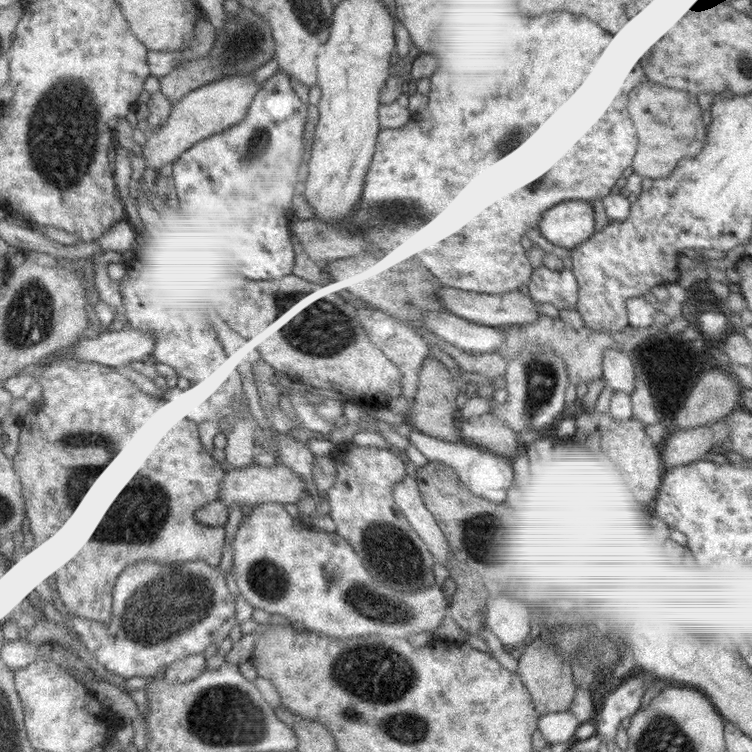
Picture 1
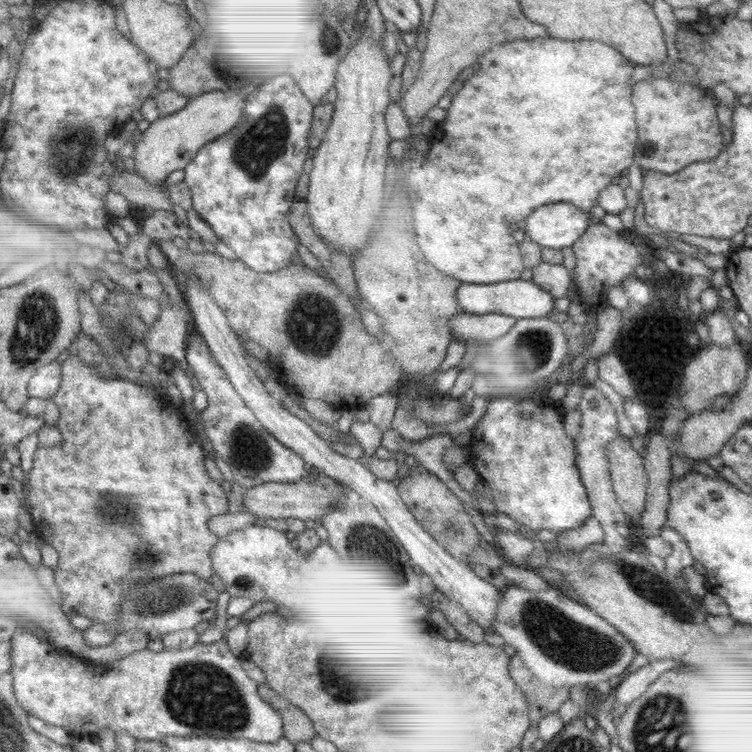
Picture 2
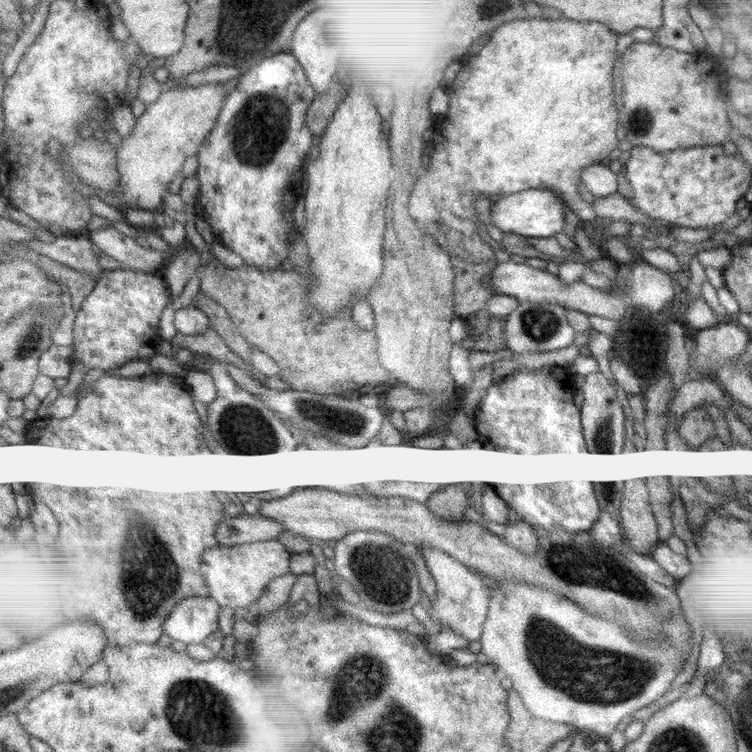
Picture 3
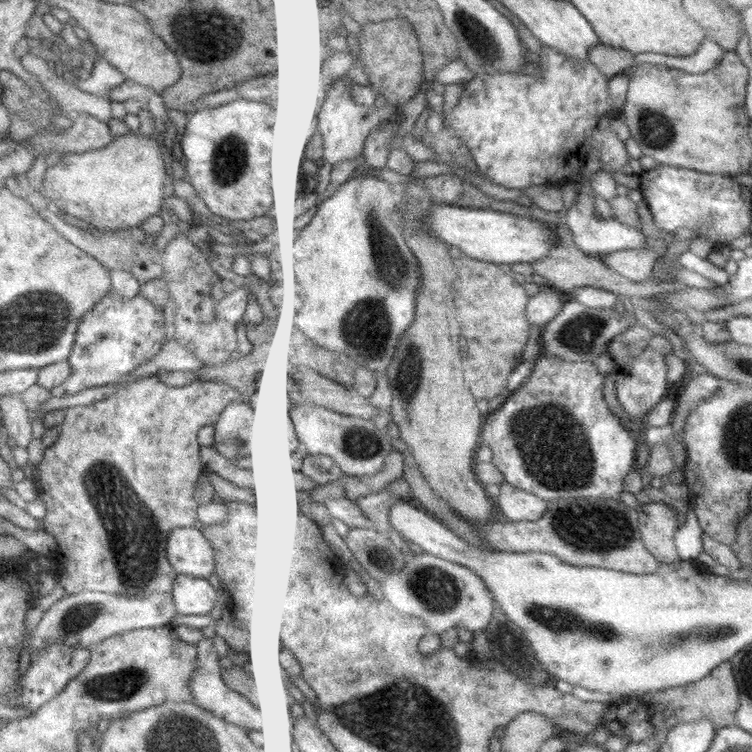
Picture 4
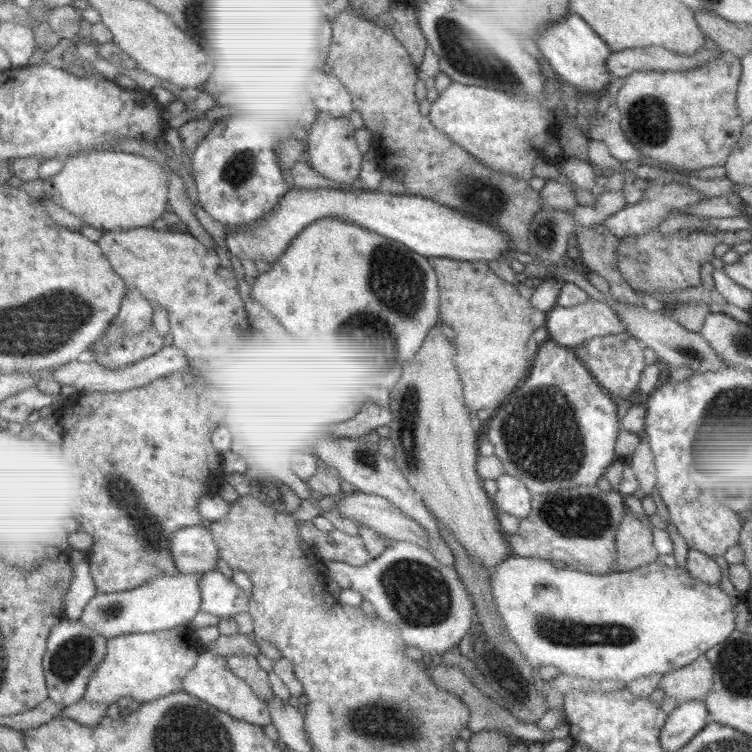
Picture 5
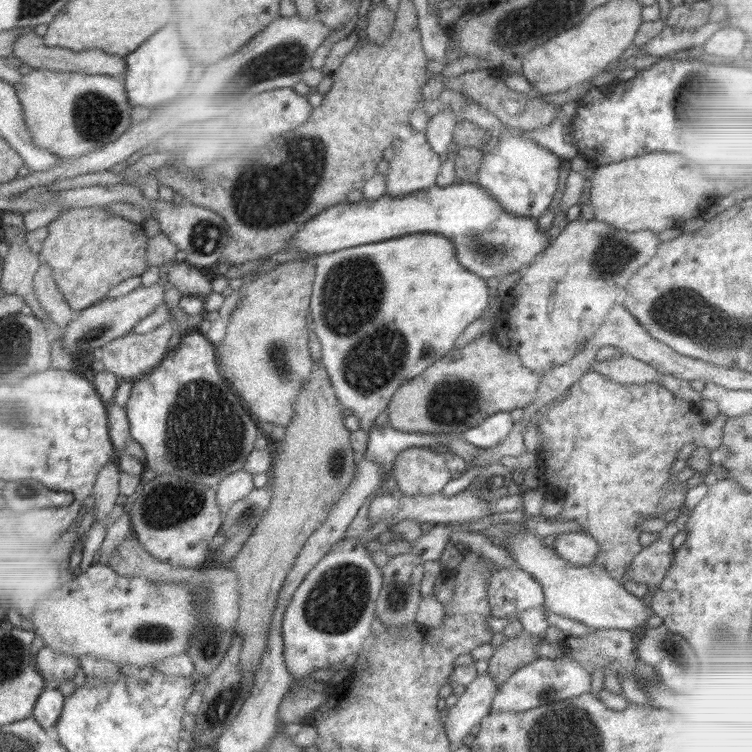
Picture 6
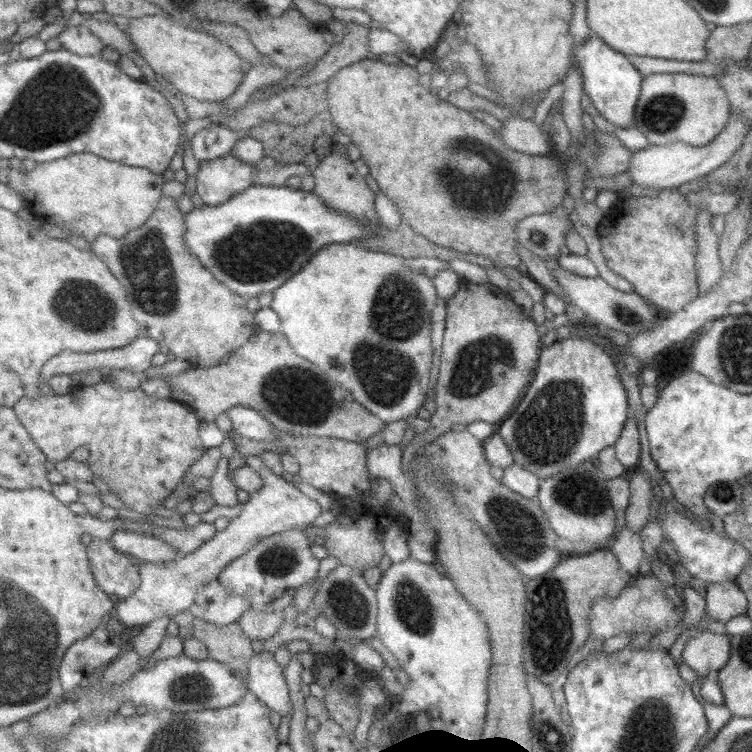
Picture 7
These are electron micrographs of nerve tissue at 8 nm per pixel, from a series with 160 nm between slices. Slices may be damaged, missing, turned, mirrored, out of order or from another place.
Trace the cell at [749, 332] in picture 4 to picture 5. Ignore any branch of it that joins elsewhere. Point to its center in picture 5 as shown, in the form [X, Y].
[738, 344]

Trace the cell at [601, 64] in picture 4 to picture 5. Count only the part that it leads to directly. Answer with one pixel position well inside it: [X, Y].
[620, 63]

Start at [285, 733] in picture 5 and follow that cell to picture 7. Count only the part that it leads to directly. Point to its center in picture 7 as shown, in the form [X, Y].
[266, 679]

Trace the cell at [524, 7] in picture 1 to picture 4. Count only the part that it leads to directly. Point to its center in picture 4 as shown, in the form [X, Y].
[627, 6]

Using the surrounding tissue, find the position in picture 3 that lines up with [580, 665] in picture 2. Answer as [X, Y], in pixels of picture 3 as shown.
[585, 694]

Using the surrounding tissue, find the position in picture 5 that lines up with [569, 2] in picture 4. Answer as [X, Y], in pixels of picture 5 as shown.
[559, 2]

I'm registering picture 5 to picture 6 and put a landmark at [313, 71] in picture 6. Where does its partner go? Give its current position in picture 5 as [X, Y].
[438, 71]

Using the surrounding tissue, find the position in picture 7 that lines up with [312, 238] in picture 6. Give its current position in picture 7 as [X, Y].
[439, 238]

